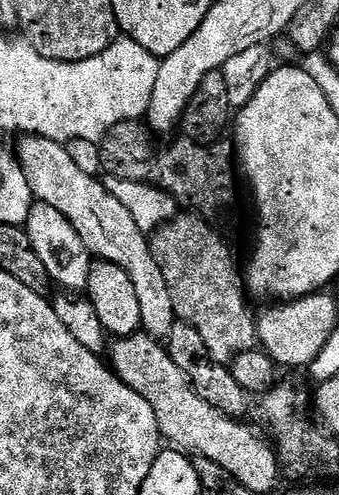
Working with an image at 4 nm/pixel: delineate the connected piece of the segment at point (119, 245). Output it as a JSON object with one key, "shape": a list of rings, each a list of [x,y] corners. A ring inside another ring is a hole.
{"shape":[[[27,134],[19,137],[17,142],[16,157],[35,199],[56,208],[60,216],[67,218],[95,259],[116,264],[132,276],[140,303],[142,330],[151,338],[166,339],[176,321],[172,296],[168,293],[164,272],[152,256],[147,235],[142,233],[136,220],[132,220],[132,212],[128,212],[128,208],[108,192],[105,181],[83,172],[73,162],[72,156],[68,156],[63,143],[41,138],[39,134]]]}

